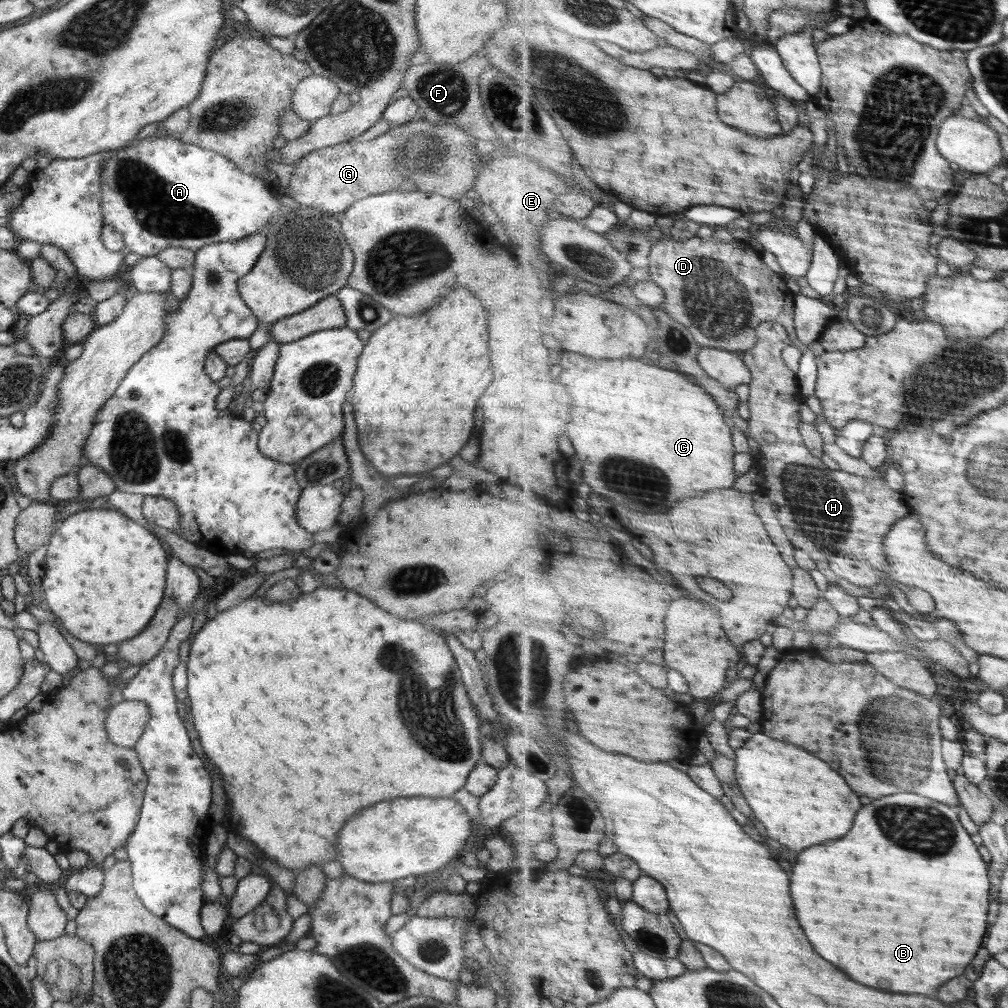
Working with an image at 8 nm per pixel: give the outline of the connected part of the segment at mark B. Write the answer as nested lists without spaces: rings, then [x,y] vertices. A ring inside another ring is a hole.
[[[914,792],[894,794],[890,798],[874,800],[874,804],[868,804],[858,814],[858,822],[854,824],[854,830],[840,840],[834,840],[830,844],[812,846],[810,850],[804,850],[800,856],[800,862],[794,868],[792,876],[792,894],[794,904],[798,912],[798,918],[808,932],[810,940],[814,942],[816,950],[830,962],[834,962],[838,968],[846,970],[852,978],[858,978],[858,982],[866,982],[866,986],[874,986],[880,990],[894,990],[894,992],[918,992],[918,994],[930,994],[932,990],[940,988],[944,982],[962,976],[966,968],[972,964],[976,954],[982,948],[982,942],[986,942],[988,934],[988,916],[990,916],[990,862],[988,862],[979,849],[978,844],[972,840],[970,832],[960,822],[960,807],[943,804]]]

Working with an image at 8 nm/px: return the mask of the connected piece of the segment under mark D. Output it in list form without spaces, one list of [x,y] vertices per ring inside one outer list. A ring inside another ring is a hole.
[[[739,234],[729,242],[724,242],[715,236],[707,239],[695,236],[689,239],[659,240],[654,242],[650,263],[650,280],[658,283],[666,294],[666,301],[661,306],[662,310],[688,326],[701,346],[743,353],[758,344],[756,328],[762,322],[778,320],[789,331],[794,345],[803,347],[798,339],[795,322],[797,294],[788,288],[785,275],[776,274],[768,264],[764,264],[762,251],[752,247],[750,240],[744,234]]]

